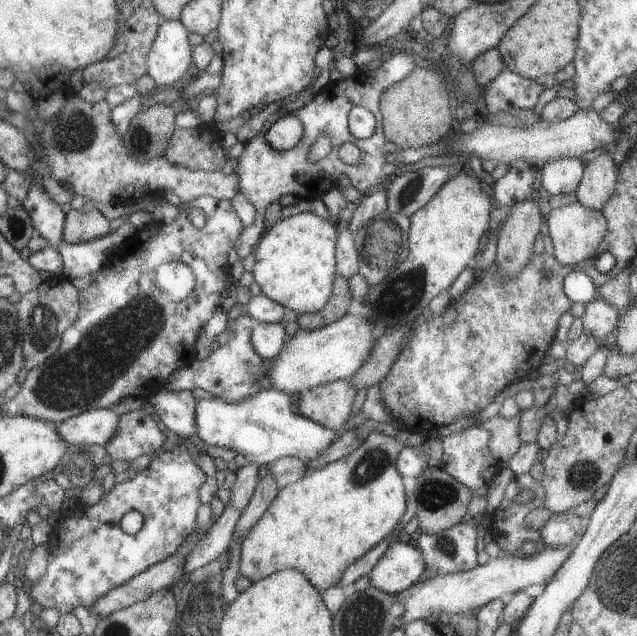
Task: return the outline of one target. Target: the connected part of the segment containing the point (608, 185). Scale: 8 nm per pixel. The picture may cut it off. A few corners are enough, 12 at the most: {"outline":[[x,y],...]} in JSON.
{"outline":[[612,150],[585,166],[575,191],[584,207],[602,211],[616,184]]}

